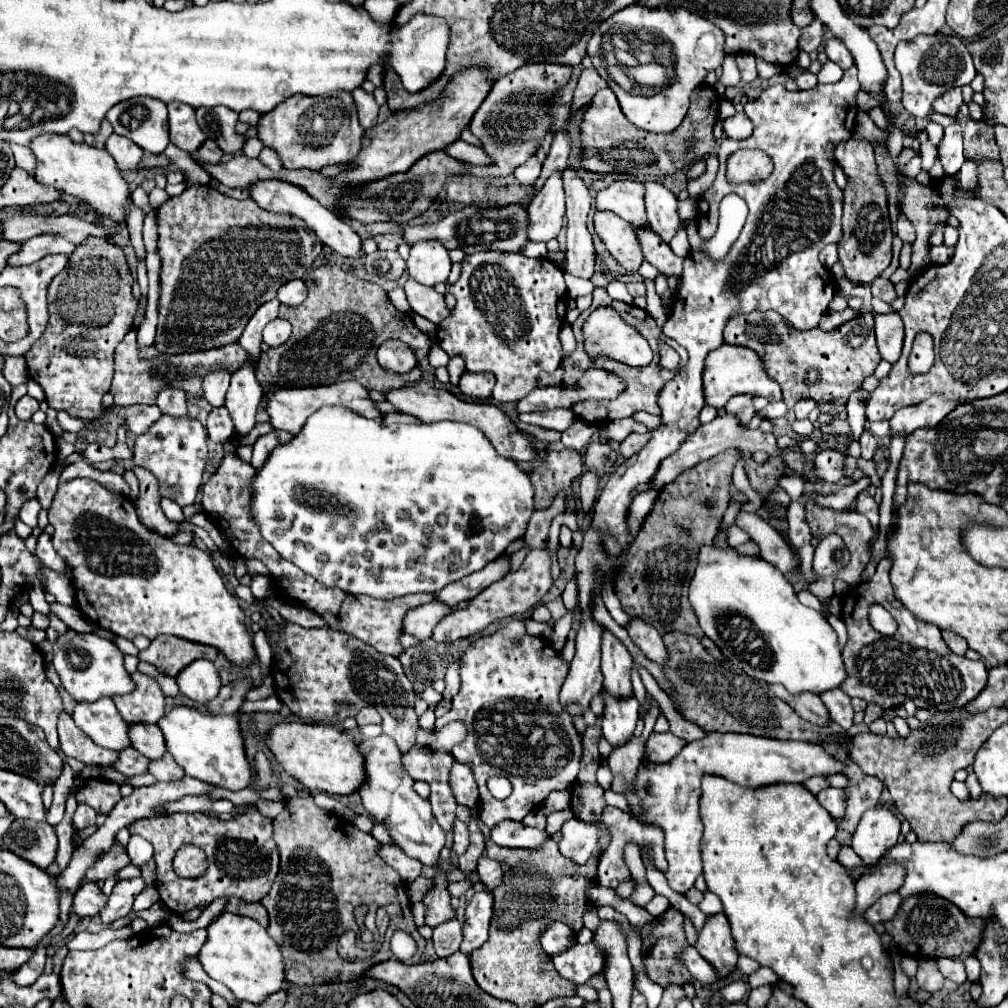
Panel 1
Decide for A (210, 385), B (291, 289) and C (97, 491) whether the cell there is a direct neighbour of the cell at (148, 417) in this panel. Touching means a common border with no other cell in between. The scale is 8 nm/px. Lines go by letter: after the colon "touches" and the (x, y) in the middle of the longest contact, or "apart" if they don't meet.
A: apart
B: apart
C: apart

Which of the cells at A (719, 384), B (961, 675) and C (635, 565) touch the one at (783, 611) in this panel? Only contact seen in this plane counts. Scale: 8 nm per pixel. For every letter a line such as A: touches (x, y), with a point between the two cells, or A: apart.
A: apart
B: touches (844, 668)
C: touches (688, 587)

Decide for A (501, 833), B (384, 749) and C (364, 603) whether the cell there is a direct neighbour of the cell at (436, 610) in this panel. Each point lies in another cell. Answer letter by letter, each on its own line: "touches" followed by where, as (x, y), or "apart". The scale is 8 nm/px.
A: apart
B: apart
C: touches (408, 611)

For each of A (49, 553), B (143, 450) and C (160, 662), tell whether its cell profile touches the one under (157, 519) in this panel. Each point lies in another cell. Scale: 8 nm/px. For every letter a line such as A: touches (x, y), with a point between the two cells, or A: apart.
A: apart
B: touches (153, 475)
C: apart

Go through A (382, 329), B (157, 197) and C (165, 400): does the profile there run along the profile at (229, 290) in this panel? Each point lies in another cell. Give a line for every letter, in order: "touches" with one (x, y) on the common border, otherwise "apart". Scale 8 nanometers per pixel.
A: touches (307, 272)
B: touches (162, 203)
C: apart

